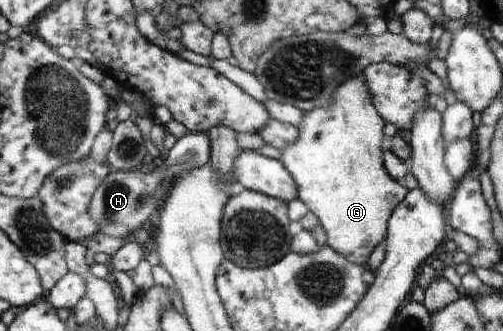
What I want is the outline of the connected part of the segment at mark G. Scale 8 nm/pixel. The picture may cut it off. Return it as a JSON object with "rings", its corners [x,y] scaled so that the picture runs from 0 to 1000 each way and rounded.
{"rings":[[[720,224],[690,233],[678,257],[670,257],[654,323],[622,323],[618,335],[602,341],[602,366],[598,378],[590,378],[590,426],[555,456],[559,489],[592,559],[592,601],[598,601],[614,628],[614,640],[622,640],[638,671],[650,710],[648,740],[698,795],[730,795],[742,749],[773,704],[777,647],[805,607],[805,589],[811,586],[809,571],[789,559],[789,547],[781,547],[781,535],[765,517],[767,505],[761,505],[765,465],[757,456],[757,414],[765,378],[750,332],[726,233]]]}

